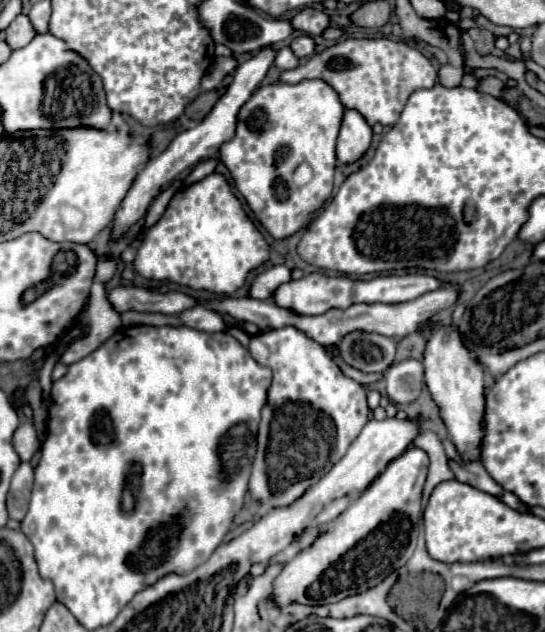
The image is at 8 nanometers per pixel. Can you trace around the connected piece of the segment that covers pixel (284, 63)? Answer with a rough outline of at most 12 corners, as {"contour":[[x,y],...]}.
{"contour":[[289,47],[277,53],[273,63],[277,69],[295,69],[299,59]]}

